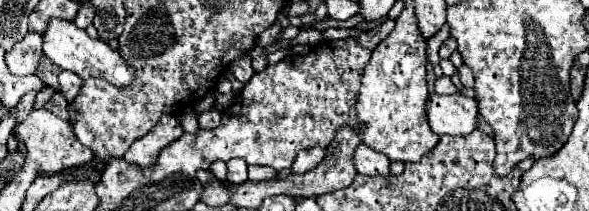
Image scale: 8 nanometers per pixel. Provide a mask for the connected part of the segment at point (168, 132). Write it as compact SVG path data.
M162 115L158 125L146 133L144 137L136 139L130 149L124 153L124 161L128 163L136 163L142 167L150 167L154 165L154 161L158 161L158 153L170 145L172 141L176 141L182 135L182 127L180 121L174 115Z

